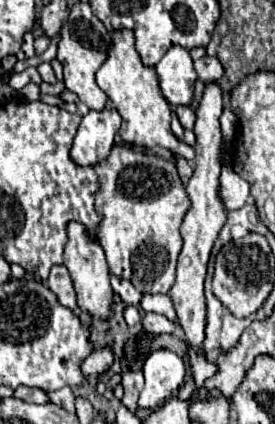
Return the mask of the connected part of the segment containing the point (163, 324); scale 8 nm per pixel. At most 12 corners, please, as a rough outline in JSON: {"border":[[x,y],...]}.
{"border":[[146,314],[142,324],[150,334],[174,334],[176,324],[162,314]]}

